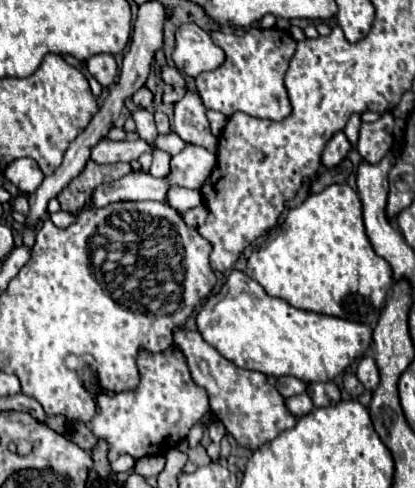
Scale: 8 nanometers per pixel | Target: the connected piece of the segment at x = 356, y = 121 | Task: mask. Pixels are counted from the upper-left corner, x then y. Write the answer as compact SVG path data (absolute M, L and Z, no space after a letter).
M352 114L352 116L350 116L350 120L348 120L348 124L346 124L346 128L344 128L344 134L348 136L348 140L350 140L352 144L356 144L356 142L358 142L360 124L362 124L362 120L360 120L360 114Z

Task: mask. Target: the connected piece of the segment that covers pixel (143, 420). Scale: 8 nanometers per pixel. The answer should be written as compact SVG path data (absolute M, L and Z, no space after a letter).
M170 346L168 350L156 354L140 348L138 368L140 384L136 390L114 396L100 392L96 398L98 410L90 420L90 426L98 440L108 442L110 462L122 454L128 454L134 460L144 456L164 456L170 448L178 446L188 436L190 428L198 424L204 414L210 412L208 394L204 388L194 384L186 356L180 352L180 348Z

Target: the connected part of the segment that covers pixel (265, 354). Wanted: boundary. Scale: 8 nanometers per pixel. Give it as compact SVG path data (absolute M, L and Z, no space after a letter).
M232 270L220 292L210 294L206 302L196 312L196 326L202 338L216 348L226 360L236 364L238 368L256 370L270 376L296 376L302 382L330 382L338 374L342 374L356 358L360 358L368 346L372 344L372 328L360 322L350 322L334 316L324 316L316 312L306 312L292 308L282 298L272 298L264 292L264 288L248 278L240 270Z

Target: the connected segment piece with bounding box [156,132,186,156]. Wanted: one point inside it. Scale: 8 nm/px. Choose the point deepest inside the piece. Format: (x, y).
(172, 144)

